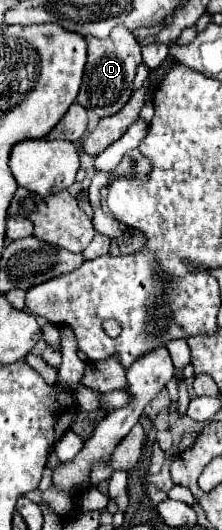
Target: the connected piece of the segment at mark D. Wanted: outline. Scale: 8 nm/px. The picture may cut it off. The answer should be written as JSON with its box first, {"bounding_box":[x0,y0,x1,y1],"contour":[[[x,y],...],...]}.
{"bounding_box":[77,27,141,117],"contour":[[[115,27],[107,39],[87,39],[87,65],[81,83],[81,91],[77,95],[77,103],[85,109],[91,109],[99,117],[115,115],[133,93],[135,69],[141,63],[141,45],[135,41],[129,29]]]}

